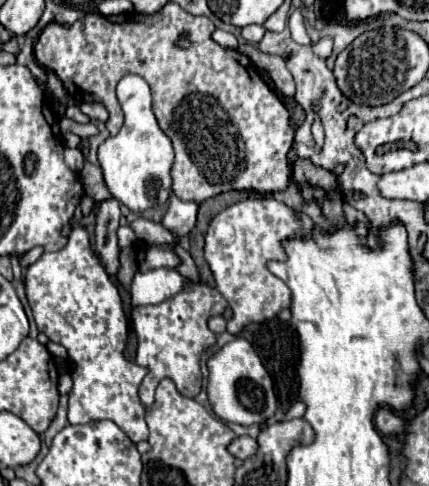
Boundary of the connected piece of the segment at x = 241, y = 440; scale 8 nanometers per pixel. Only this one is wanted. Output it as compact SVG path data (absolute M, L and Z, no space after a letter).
M238 436L238 438L234 438L234 440L230 442L228 452L230 452L234 458L246 460L246 458L250 458L250 456L256 452L256 440L250 438L250 436Z

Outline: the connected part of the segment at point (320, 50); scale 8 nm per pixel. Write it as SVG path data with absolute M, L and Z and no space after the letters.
M324 36L324 38L320 38L318 42L314 42L314 44L312 44L312 52L314 52L316 56L320 56L320 58L328 58L328 56L332 54L332 38Z

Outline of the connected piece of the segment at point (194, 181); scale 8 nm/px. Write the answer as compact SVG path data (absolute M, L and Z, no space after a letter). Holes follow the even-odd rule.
M168 2L160 12L150 14L150 16L138 14L138 12L126 12L126 14L118 14L118 16L86 14L84 18L76 20L72 26L62 26L62 24L52 22L52 24L48 24L48 26L42 30L42 34L40 34L40 38L38 38L36 46L34 46L34 56L36 56L36 60L38 60L38 64L40 64L42 68L52 70L52 72L64 82L66 90L70 92L70 96L72 96L74 100L78 100L78 102L100 102L100 104L104 104L104 106L108 108L110 118L108 118L106 126L108 126L108 130L110 130L112 136L116 136L116 132L120 132L122 122L124 122L122 108L120 108L120 104L118 104L118 100L116 100L116 94L114 94L116 84L118 84L118 80L120 80L124 74L128 74L128 72L142 76L142 78L148 82L150 90L152 90L152 110L154 110L154 116L156 116L156 120L158 120L158 126L168 134L168 138L172 140L174 152L176 152L176 160L174 160L174 166L172 166L172 182L174 182L174 184L172 184L172 190L174 190L174 194L176 194L180 200L192 200L192 202L196 202L196 204L202 204L204 200L208 200L208 198L212 198L212 196L218 196L218 194L222 194L222 192L230 192L230 190L256 190L256 192L266 192L266 194L284 192L288 186L294 184L292 168L290 168L290 164L288 164L288 150L290 150L292 140L294 140L294 130L292 130L292 126L290 126L290 114L288 114L288 110L284 108L284 104L278 100L278 96L276 96L276 94L266 86L266 82L260 78L256 66L254 66L244 54L240 54L238 50L220 48L220 46L210 38L212 30L214 30L214 24L212 24L206 16L192 16L192 14L188 14L186 10L182 10L178 4ZM180 34L188 34L188 38L190 38L190 42L192 42L190 48L182 50L182 48L176 46L176 38L178 38Z

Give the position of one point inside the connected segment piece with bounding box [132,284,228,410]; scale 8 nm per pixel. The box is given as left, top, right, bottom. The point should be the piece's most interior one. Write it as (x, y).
(171, 336)

